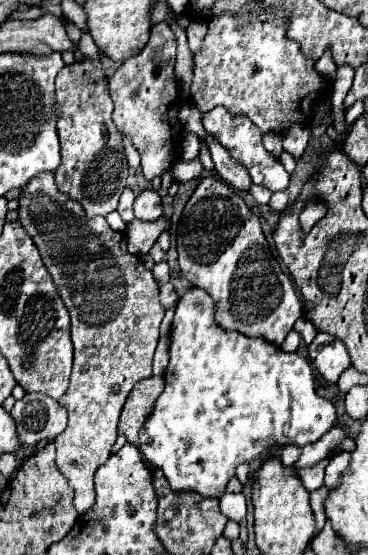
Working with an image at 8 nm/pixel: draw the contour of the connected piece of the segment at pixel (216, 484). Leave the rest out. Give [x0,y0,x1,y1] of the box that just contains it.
[139,288,335,498]

